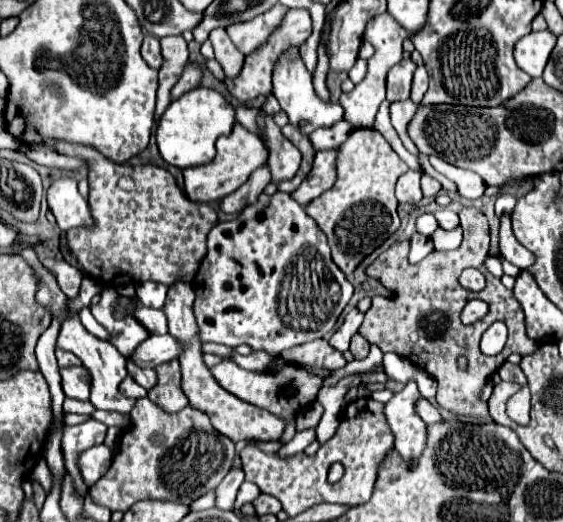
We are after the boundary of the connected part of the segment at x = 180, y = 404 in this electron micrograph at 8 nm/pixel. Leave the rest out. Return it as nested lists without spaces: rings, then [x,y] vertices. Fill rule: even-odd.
[[[171,360],[167,364],[161,364],[155,368],[159,374],[159,384],[149,390],[149,400],[153,400],[157,406],[161,406],[165,412],[179,412],[187,406],[187,398],[181,390],[181,370],[179,362]]]

